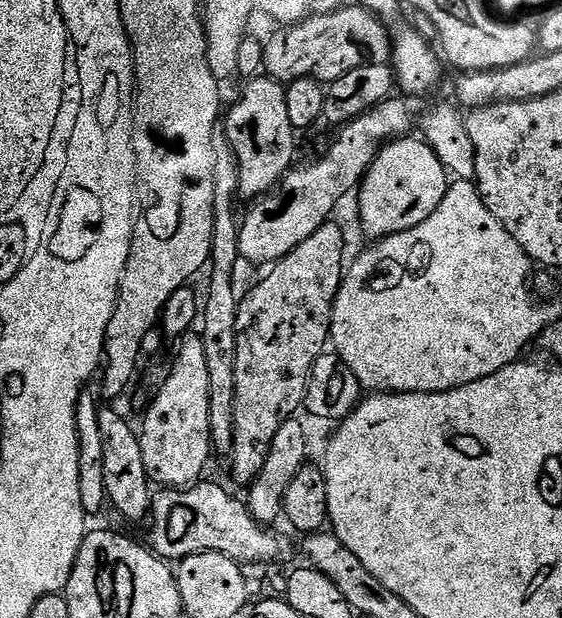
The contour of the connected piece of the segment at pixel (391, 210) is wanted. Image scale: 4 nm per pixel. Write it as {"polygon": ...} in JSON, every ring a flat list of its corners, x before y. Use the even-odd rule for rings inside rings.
{"polygon":[[410,135,382,145,360,183,356,194,357,209,361,212,361,225,369,239,411,231,411,227,419,227,419,223,443,203,451,184,450,174,446,173,443,163,439,163,431,146,415,138]]}

